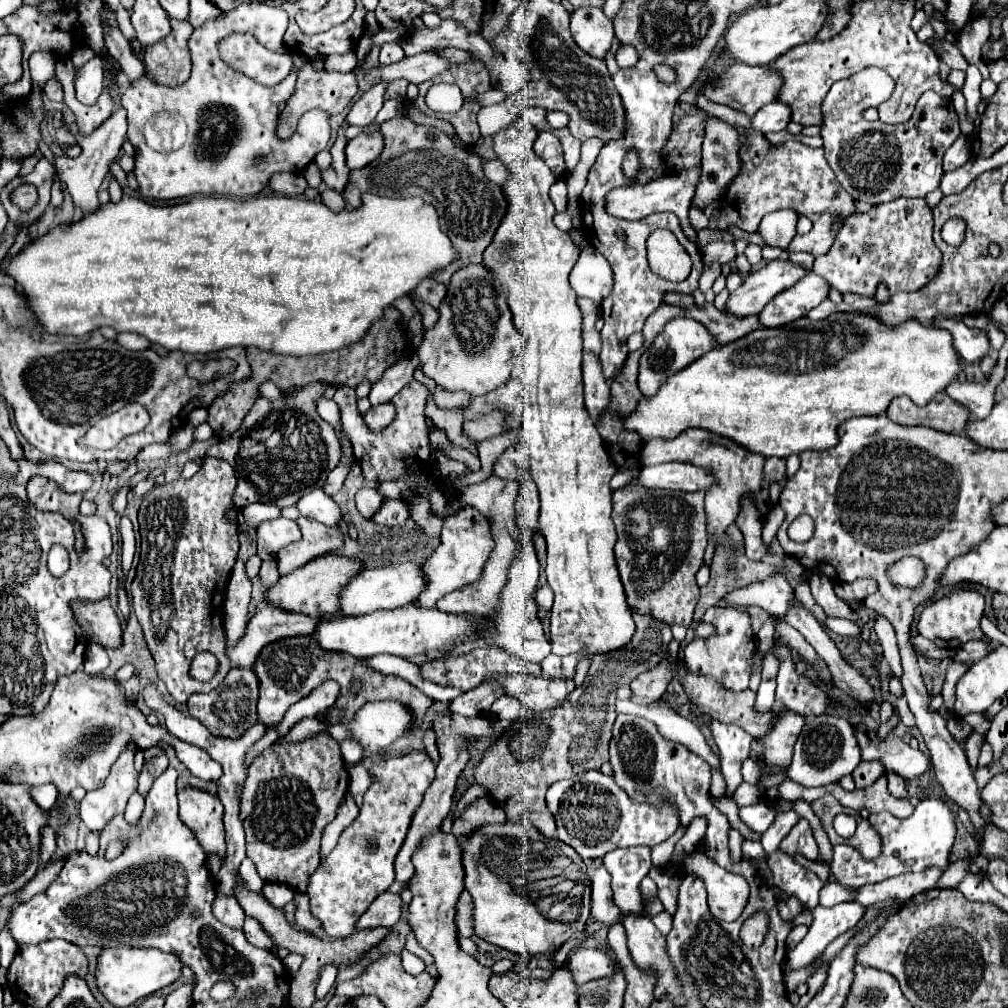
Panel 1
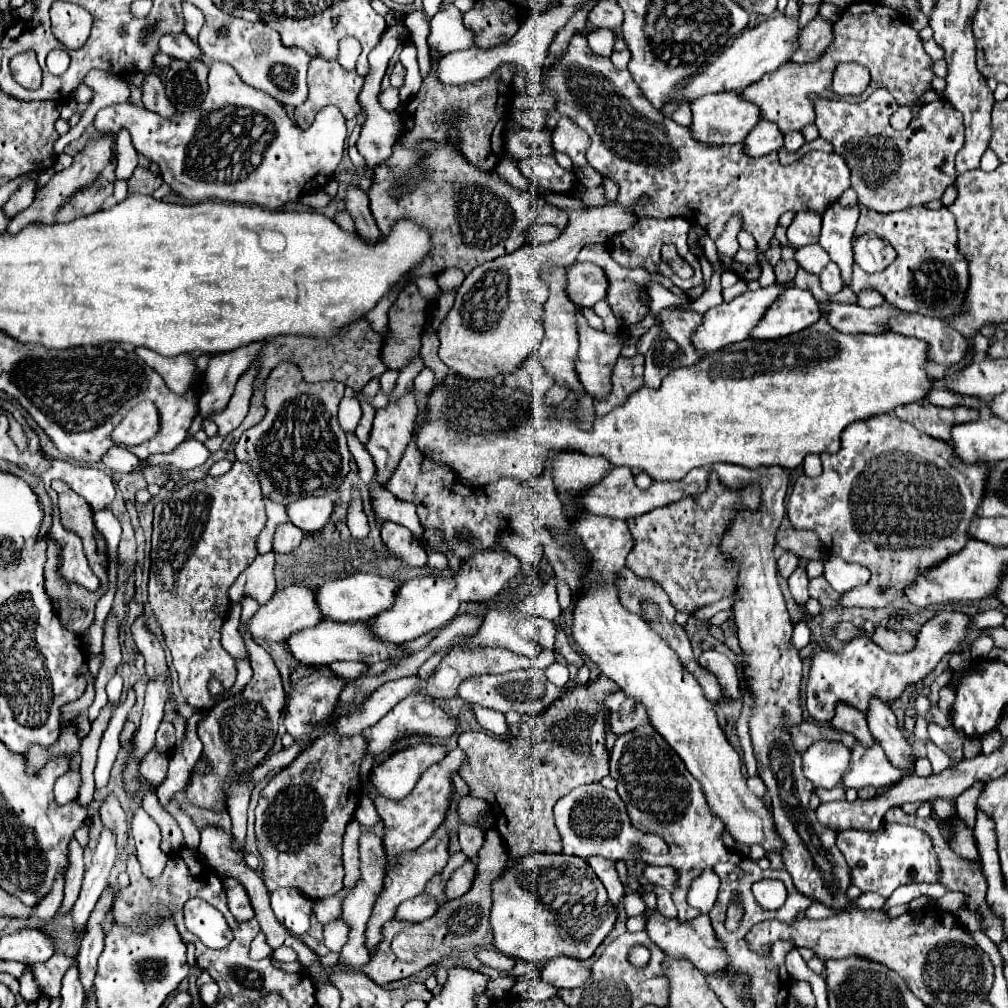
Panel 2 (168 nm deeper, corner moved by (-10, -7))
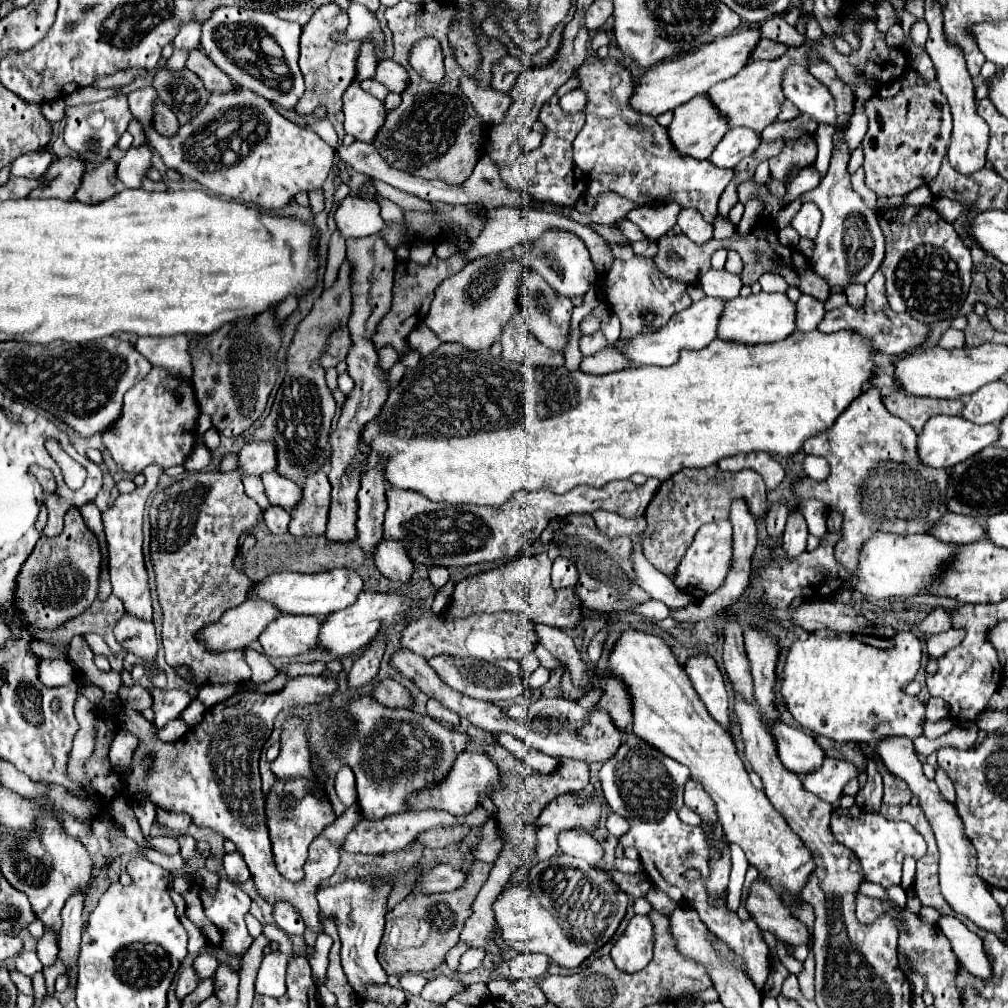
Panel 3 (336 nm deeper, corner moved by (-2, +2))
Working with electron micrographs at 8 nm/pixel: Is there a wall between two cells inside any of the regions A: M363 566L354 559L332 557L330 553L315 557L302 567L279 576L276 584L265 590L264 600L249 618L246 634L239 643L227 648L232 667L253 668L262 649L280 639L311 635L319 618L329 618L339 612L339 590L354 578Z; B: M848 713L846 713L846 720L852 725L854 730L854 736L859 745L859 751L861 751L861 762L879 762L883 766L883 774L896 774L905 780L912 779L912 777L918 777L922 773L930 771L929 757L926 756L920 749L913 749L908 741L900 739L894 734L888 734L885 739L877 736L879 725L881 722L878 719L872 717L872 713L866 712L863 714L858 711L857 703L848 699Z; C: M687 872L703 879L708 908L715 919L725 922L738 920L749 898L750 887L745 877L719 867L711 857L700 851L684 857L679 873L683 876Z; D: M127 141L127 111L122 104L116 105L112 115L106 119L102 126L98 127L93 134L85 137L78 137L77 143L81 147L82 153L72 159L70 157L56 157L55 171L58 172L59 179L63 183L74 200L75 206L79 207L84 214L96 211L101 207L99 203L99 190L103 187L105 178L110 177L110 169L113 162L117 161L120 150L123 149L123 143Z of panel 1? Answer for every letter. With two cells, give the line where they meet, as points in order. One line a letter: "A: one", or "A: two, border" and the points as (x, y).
A: two, border (264, 598), (271, 605), (282, 610), (318, 618)
B: one
C: one
D: one

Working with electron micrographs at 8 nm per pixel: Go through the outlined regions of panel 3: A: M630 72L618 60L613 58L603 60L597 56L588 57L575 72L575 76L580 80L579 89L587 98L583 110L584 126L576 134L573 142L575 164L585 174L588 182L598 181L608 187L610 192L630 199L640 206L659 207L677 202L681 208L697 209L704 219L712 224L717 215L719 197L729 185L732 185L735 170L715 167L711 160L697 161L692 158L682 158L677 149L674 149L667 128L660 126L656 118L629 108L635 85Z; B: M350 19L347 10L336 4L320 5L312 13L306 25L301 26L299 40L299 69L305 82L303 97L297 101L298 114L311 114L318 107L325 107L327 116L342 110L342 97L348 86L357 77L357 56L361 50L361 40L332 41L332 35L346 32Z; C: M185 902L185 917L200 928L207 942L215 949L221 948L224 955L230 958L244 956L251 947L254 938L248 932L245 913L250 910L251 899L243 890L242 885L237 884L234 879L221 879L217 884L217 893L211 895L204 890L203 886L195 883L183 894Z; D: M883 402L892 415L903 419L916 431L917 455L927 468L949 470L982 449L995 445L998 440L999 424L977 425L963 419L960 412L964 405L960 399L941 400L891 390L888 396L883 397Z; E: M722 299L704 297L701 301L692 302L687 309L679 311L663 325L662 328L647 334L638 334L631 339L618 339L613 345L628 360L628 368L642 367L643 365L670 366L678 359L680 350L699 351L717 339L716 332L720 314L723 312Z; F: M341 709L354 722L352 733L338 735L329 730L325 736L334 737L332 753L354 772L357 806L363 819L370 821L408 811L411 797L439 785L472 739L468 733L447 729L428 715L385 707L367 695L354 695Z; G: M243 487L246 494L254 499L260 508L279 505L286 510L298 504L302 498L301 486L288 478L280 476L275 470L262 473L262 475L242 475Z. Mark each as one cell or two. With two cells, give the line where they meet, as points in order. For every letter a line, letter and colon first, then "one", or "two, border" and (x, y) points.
A: one
B: one
C: one
D: two, border (959, 415), (933, 415), (923, 425), (919, 434)
E: one
F: one
G: two, border (259, 476), (263, 485), (263, 492), (271, 503)

